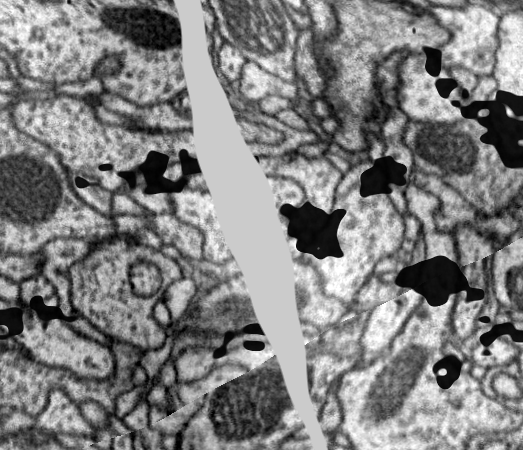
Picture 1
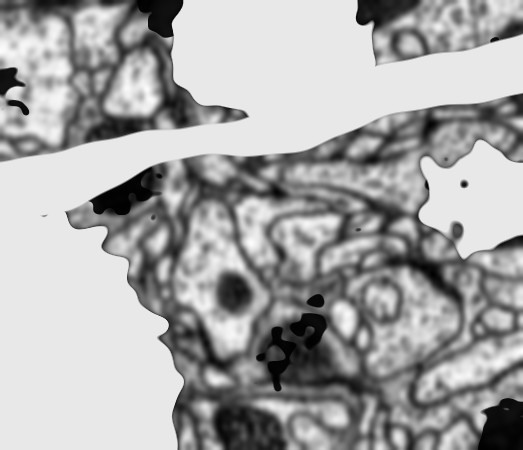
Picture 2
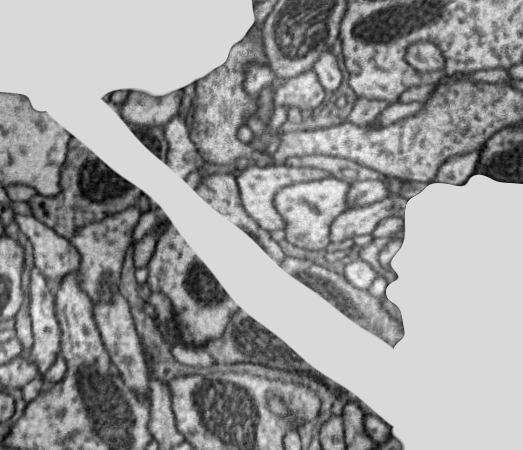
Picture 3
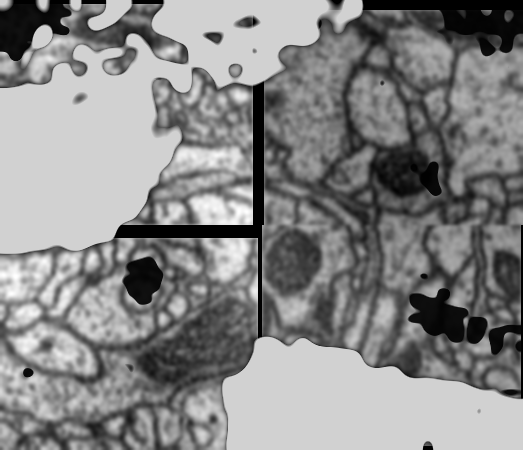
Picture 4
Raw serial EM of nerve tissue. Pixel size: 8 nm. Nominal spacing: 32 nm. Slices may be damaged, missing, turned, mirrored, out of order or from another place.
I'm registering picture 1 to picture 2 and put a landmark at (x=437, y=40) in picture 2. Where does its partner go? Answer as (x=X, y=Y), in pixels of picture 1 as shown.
(x=80, y=63)

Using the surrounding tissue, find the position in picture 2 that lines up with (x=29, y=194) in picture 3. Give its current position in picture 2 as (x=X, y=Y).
(x=38, y=148)

